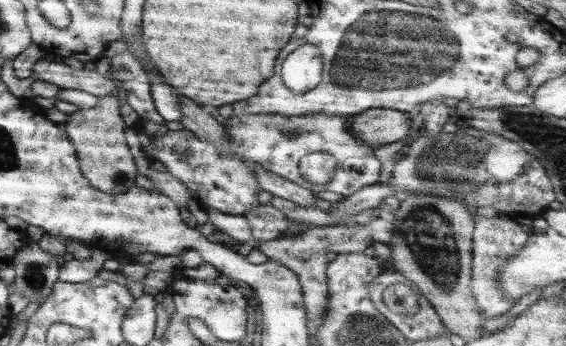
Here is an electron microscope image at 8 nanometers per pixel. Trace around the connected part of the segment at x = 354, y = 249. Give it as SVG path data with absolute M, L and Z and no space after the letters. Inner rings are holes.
M387 216L372 219L362 226L356 224L334 225L332 227L312 227L303 232L288 237L279 237L270 241L258 241L253 249L262 253L268 261L290 270L301 286L302 302L305 317L314 324L322 323L326 306L328 306L328 289L326 277L323 274L323 259L326 254L362 253L366 247L371 247L371 242L388 244L394 235L393 224Z

